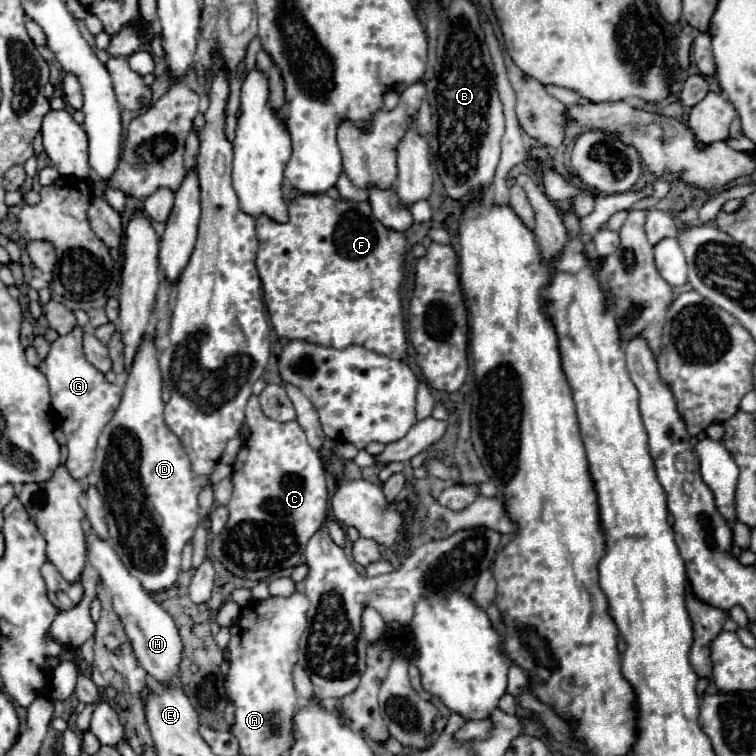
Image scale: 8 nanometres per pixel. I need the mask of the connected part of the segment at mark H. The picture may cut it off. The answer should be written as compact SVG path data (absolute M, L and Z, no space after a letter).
M94 533L88 535L86 541L88 541L88 561L98 571L102 587L110 589L114 611L124 625L124 631L132 643L138 663L146 669L146 673L150 673L160 683L164 685L170 683L172 679L178 677L178 665L182 659L182 639L172 617L152 599L152 595L140 585L140 581L136 581L136 577L128 573L128 569L124 567L124 563L120 561L120 557L116 555L116 551L110 547L108 541L102 541Z

